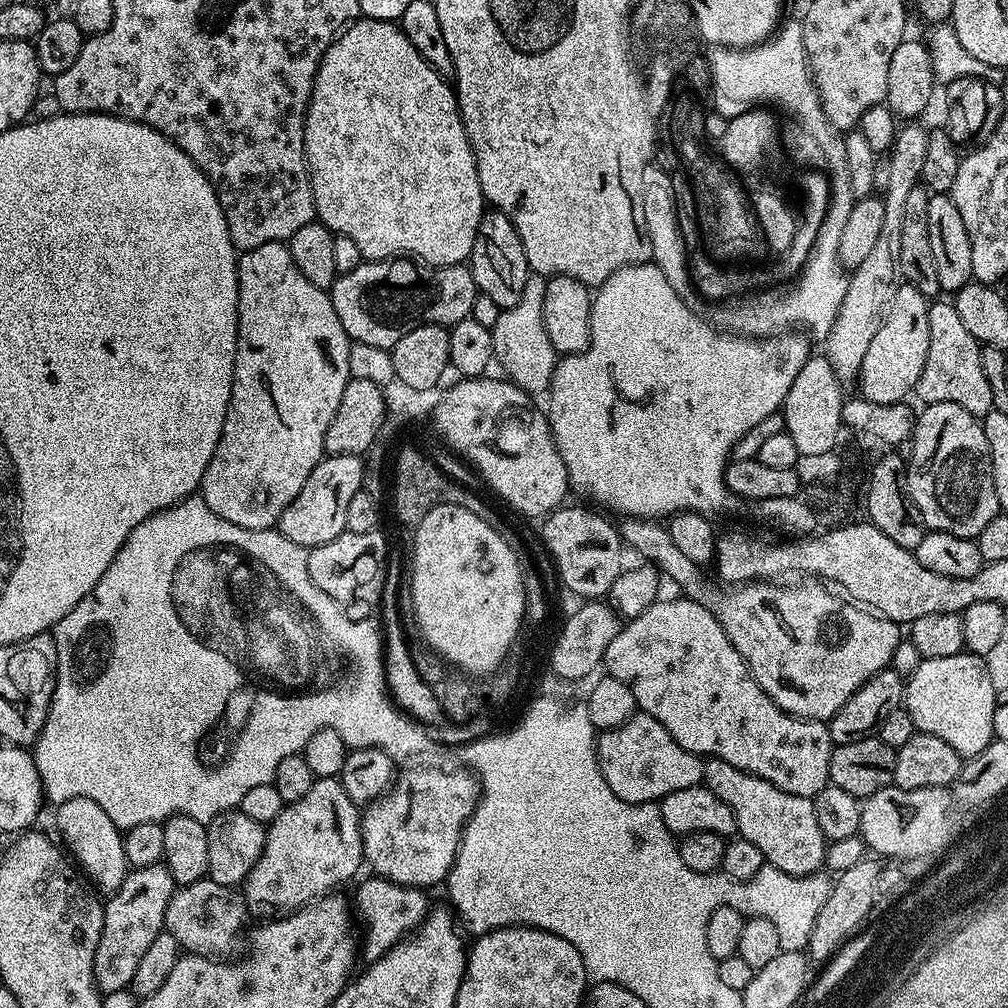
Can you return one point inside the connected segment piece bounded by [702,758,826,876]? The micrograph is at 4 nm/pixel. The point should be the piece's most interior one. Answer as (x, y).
(783, 825)

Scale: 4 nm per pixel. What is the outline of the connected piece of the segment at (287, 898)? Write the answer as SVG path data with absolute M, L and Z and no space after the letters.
M322 776L313 779L310 790L298 802L285 804L284 809L267 825L264 834L264 849L254 862L248 877L242 885L242 897L247 911L261 921L281 920L283 916L294 914L305 908L313 900L327 896L339 884L344 884L365 863L362 834L360 833L361 809L350 802L350 794L340 785L335 776Z

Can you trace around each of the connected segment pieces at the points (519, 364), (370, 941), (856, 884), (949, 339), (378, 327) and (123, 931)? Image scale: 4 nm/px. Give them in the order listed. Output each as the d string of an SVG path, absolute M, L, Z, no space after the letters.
M529 275L522 298L518 298L518 306L503 309L498 322L491 328L495 363L504 367L503 375L507 379L529 394L547 393L558 359L554 346L550 346L550 338L546 338L546 326L542 322L542 298L546 298L547 285L545 277Z
M373 875L372 880L364 880L356 888L356 904L354 900L354 912L364 923L364 944L362 940L362 956L365 961L371 962L377 960L380 956L384 956L393 946L404 939L409 932L415 930L424 920L430 911L430 903L428 904L429 893L422 888L407 888L401 884L395 884L392 880L383 880L382 877Z
M865 858L857 862L856 865L850 866L850 870L839 873L832 880L830 894L826 898L822 910L818 910L814 930L810 930L806 949L806 956L809 961L827 962L831 960L840 951L840 947L847 940L851 940L857 929L865 923L863 920L872 912L872 903L878 900L876 887L878 886L878 874L881 867L882 864L879 859Z
M947 299L929 303L928 313L930 350L926 350L926 366L922 366L922 374L914 389L915 399L924 400L920 402L925 405L954 402L962 406L962 410L970 410L970 414L982 418L993 411L990 382L986 382L986 373L982 371L982 345L965 329L954 304Z
M396 258L386 260L369 260L362 262L354 270L341 272L331 286L332 305L338 314L338 322L342 322L342 330L346 330L349 341L366 342L366 346L382 346L392 349L410 330L423 324L442 324L451 326L459 320L471 317L472 307L478 295L476 283L472 277L471 267L464 264L451 264L445 268L425 266L423 263L413 263L413 268L405 270L401 276L396 276L401 261Z
M158 863L154 866L131 869L117 891L107 897L104 904L102 938L95 951L94 972L97 988L103 993L127 989L133 980L138 962L146 954L147 947L154 942L164 927L165 912L169 901L176 891L176 883L167 865Z

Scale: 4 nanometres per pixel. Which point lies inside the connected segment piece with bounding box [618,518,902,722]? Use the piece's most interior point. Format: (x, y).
(810, 650)

